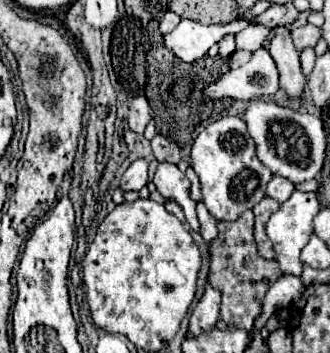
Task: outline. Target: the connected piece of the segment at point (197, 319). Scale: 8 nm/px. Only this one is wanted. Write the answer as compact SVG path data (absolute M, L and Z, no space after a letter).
M207 283L203 297L197 301L197 305L189 317L191 335L201 335L215 327L215 323L219 319L219 303L221 303L221 293Z

